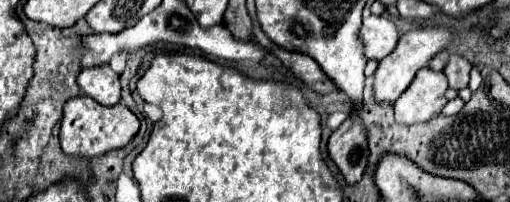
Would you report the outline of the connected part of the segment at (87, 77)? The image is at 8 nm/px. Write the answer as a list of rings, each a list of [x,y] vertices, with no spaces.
[[[110,66],[84,68],[78,76],[78,86],[86,96],[94,98],[104,106],[118,104],[122,92],[120,76]]]

